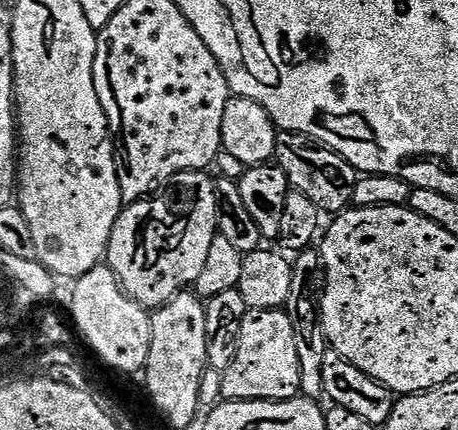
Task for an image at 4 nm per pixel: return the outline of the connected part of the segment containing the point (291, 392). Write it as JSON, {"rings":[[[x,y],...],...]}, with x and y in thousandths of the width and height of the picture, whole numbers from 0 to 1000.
{"rings":[[[624,719],[539,723],[535,744],[526,744],[517,819],[483,879],[485,923],[515,935],[620,935],[653,916],[648,781]]]}

